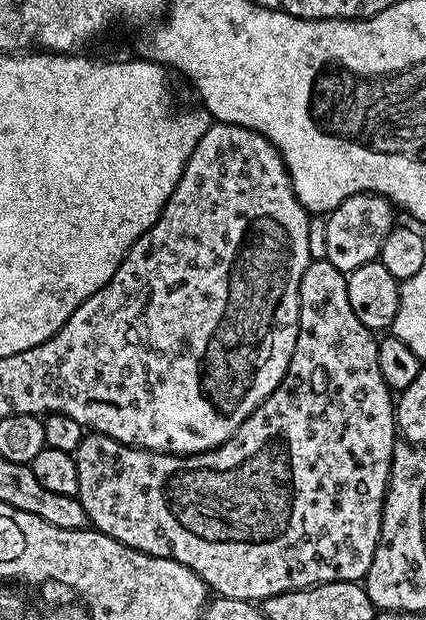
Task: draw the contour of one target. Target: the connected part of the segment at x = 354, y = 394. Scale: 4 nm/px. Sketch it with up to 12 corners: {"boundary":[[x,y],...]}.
{"boundary":[[313,259],[286,377],[214,451],[85,434],[103,535],[221,599],[363,580],[398,442]]}

